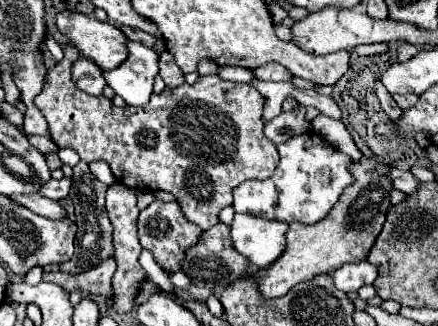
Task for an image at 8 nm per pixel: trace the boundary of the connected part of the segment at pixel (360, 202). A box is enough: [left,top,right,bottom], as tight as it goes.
[246,158,390,298]

